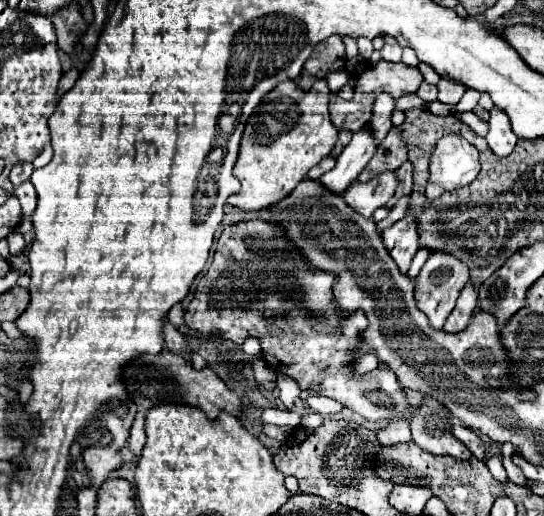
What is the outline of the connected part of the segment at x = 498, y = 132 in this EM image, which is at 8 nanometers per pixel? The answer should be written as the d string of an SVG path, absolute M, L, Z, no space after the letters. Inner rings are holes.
M493 107L491 109L491 119L489 119L489 133L485 137L489 149L497 157L507 157L517 143L517 137L513 137L513 131L509 129L509 121L501 109Z

